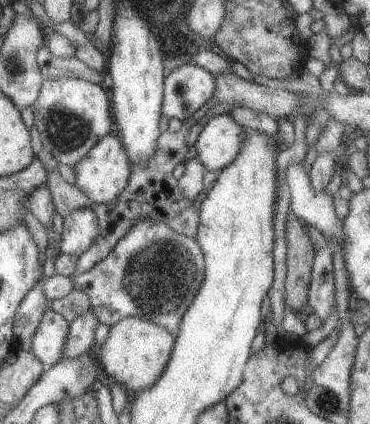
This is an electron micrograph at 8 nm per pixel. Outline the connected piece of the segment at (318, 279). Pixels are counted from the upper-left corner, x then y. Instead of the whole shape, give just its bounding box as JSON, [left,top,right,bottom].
[305,224,334,322]

